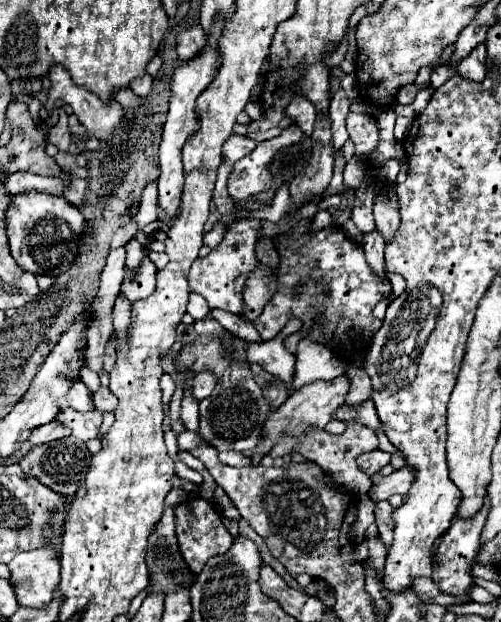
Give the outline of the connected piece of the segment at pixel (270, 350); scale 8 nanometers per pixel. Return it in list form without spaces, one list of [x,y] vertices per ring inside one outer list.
[[[291,319],[284,329],[269,341],[247,341],[245,343],[245,357],[249,363],[259,363],[265,371],[273,373],[279,379],[285,379],[287,389],[293,379],[293,367],[295,367],[295,355],[289,353],[283,345],[283,340],[302,327],[300,319]]]

